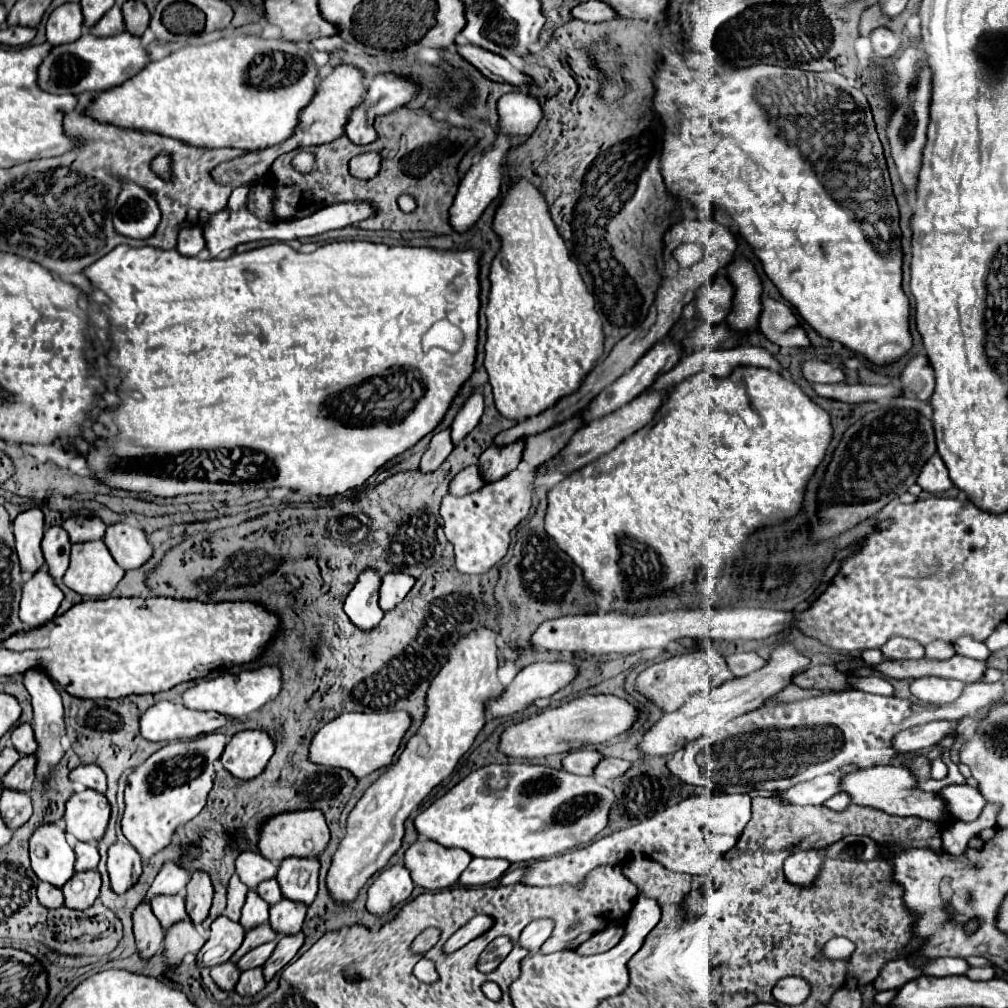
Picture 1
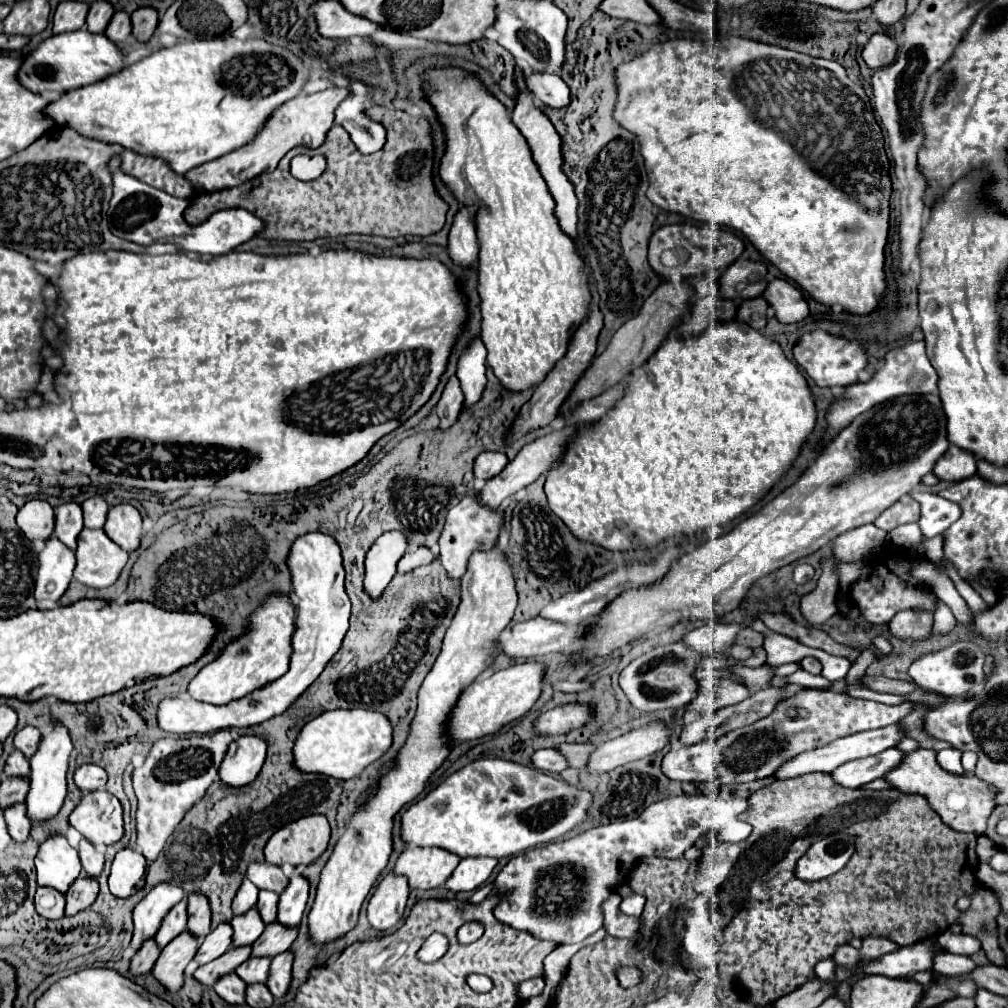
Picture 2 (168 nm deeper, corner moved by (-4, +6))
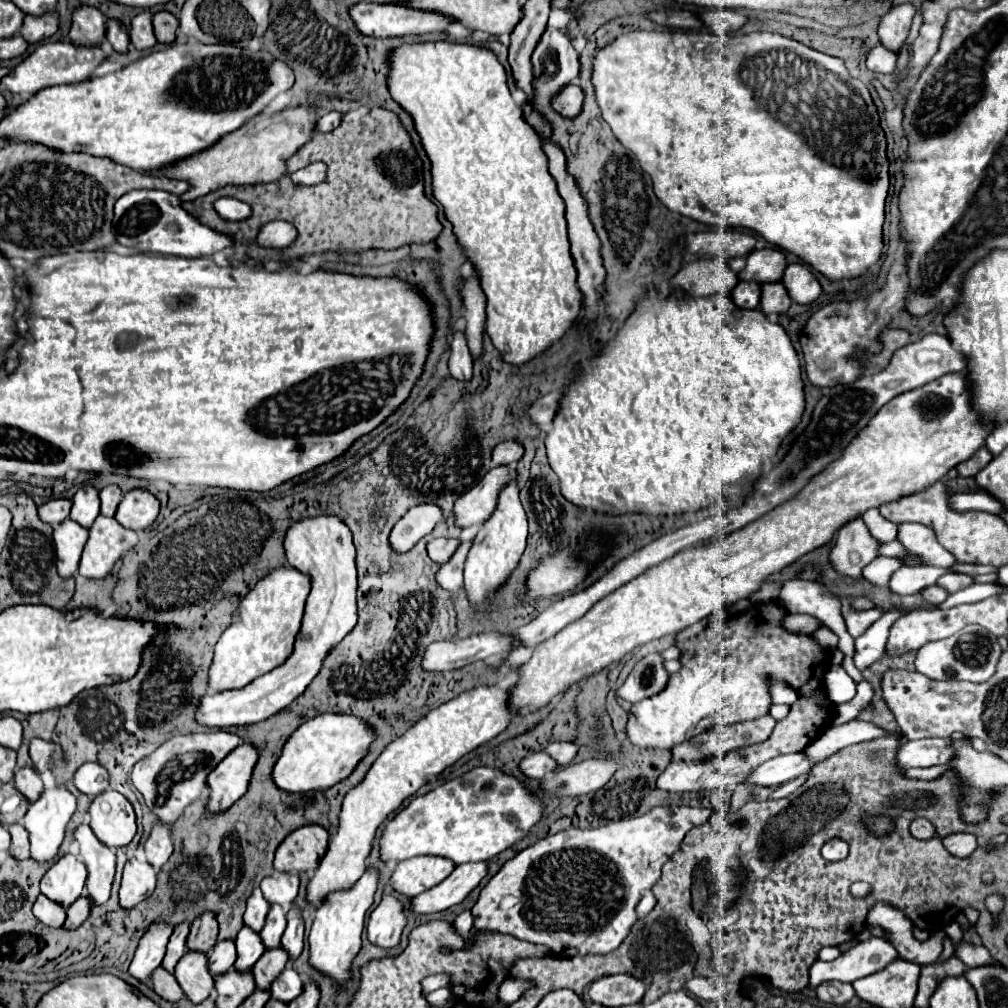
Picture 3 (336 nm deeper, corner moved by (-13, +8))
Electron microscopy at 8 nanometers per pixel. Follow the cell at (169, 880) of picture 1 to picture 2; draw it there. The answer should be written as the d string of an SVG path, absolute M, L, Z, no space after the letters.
M157 884L133 910L133 942L131 946L137 950L141 948L143 940L157 934L163 916L185 898L185 892L179 890L175 884Z

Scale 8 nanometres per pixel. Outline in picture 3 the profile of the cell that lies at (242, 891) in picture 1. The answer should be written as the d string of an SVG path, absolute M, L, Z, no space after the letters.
M256 888L248 898L248 906L246 906L246 912L244 912L244 924L248 928L252 928L254 932L260 932L264 922L266 922L268 910L270 910L270 904L264 900L262 890Z

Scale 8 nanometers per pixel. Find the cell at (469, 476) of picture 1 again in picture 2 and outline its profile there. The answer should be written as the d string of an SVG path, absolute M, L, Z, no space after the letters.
M481 452L475 460L473 474L479 484L487 482L491 476L497 476L507 466L507 462L507 456L503 456L501 452Z

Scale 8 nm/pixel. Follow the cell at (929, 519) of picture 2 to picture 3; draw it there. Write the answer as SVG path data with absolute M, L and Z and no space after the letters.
M968 492L968 494L952 494L950 506L956 510L984 510L990 514L1002 514L1004 504L992 498L988 492Z

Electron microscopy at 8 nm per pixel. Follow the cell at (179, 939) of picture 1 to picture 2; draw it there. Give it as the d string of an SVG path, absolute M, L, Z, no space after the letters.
M189 930L181 932L167 944L167 948L161 950L161 956L157 964L153 966L153 976L169 990L179 990L183 986L183 972L189 960L195 956L199 948L199 942L195 936L191 936Z

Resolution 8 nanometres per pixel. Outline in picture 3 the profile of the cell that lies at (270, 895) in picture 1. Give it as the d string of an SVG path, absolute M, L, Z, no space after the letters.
M272 904L268 918L266 918L266 924L260 932L260 938L262 938L262 944L266 946L266 950L280 946L280 938L282 938L284 928L286 928L286 914L278 904Z

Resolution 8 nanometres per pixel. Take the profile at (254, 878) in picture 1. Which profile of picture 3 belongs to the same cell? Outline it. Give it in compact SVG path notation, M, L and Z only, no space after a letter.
M276 872L274 876L268 876L262 880L260 890L270 904L280 904L284 906L284 910L290 910L292 902L298 896L298 886L300 886L298 874Z

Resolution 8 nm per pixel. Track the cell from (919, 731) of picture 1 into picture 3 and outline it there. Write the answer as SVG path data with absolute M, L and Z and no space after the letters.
M802 752L776 756L772 760L760 764L756 770L752 770L752 774L748 774L744 784L772 788L772 786L786 784L786 782L802 776L808 770L810 770L810 762L804 758Z

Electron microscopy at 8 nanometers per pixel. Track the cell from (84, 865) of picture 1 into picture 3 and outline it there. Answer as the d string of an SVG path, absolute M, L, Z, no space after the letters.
M80 824L74 830L74 838L80 846L78 858L88 870L86 896L92 900L92 906L100 906L110 898L110 888L116 872L116 854L96 840L88 824Z

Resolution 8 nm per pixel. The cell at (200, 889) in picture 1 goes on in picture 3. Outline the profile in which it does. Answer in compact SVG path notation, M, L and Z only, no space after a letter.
M206 912L206 914L198 916L192 922L186 946L192 952L208 954L214 948L214 944L216 944L216 936L218 936L218 922L216 922L216 918L210 912Z

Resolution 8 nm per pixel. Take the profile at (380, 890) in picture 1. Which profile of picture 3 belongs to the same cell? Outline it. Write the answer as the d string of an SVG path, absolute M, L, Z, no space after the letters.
M386 894L382 902L372 910L368 918L368 940L380 948L394 948L400 944L402 930L406 926L406 914L402 902L394 894Z

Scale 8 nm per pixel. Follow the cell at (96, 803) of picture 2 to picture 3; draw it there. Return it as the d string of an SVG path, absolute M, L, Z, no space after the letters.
M114 790L98 794L90 806L90 828L96 838L108 848L120 848L130 844L136 834L136 818L132 804Z

